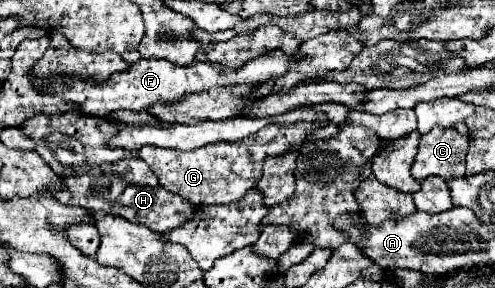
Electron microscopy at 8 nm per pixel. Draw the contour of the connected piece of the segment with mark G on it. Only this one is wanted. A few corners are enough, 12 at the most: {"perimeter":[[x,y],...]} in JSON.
{"perimeter":[[311,104],[325,122],[267,124],[195,150],[143,146],[159,184],[201,204],[257,186],[263,162],[297,150],[351,108]]}

